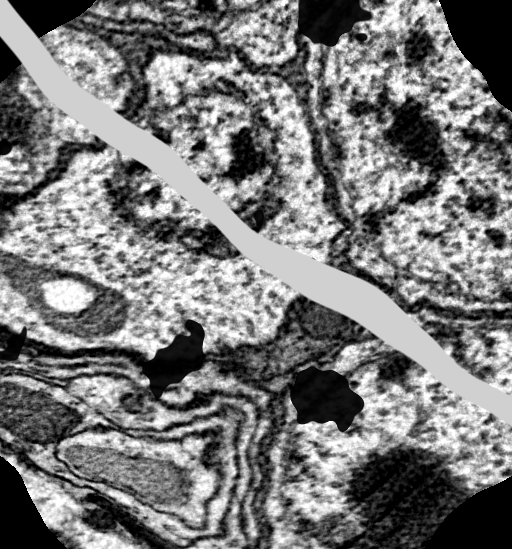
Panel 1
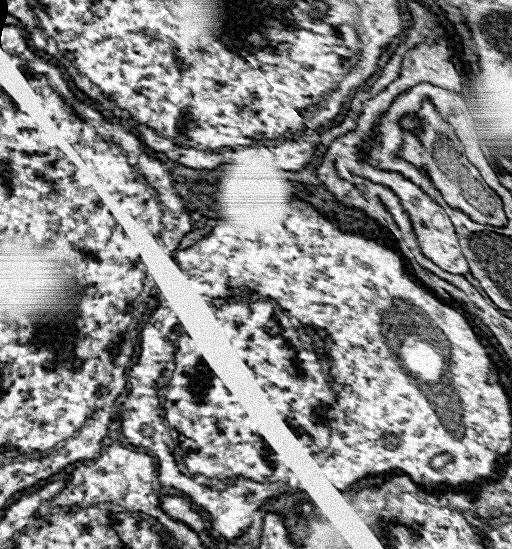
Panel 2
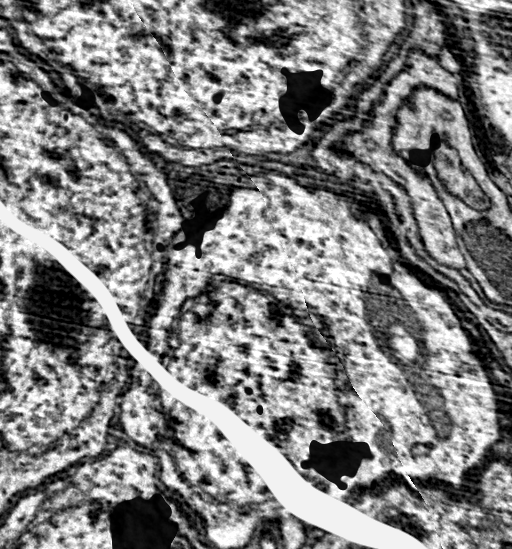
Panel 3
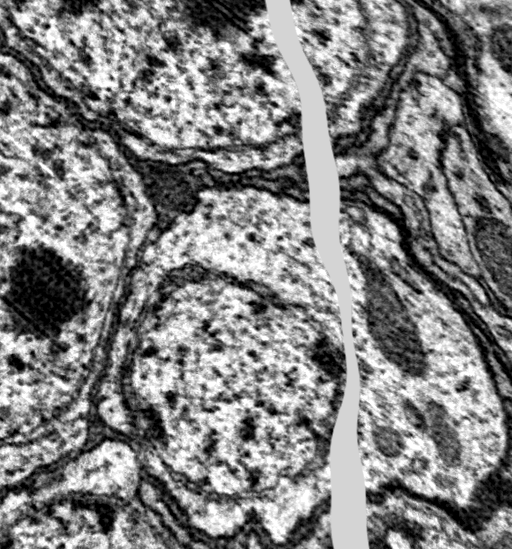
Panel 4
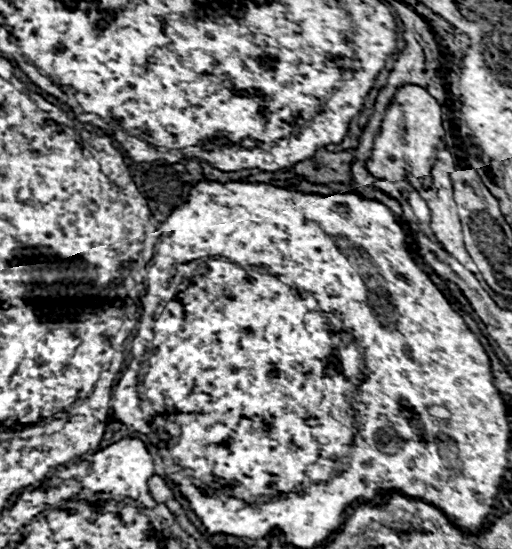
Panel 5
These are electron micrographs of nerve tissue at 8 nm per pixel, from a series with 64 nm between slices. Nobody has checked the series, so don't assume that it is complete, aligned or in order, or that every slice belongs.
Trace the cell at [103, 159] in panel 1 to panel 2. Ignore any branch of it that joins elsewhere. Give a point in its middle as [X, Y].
[223, 402]

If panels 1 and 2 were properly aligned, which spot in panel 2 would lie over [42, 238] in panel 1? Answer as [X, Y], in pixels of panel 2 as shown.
[414, 426]

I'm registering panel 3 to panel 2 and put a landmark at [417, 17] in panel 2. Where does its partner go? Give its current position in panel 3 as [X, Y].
[418, 12]

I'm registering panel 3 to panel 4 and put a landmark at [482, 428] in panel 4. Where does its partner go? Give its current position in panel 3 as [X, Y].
[475, 414]

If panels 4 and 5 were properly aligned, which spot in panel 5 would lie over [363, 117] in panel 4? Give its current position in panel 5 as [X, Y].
[344, 120]

